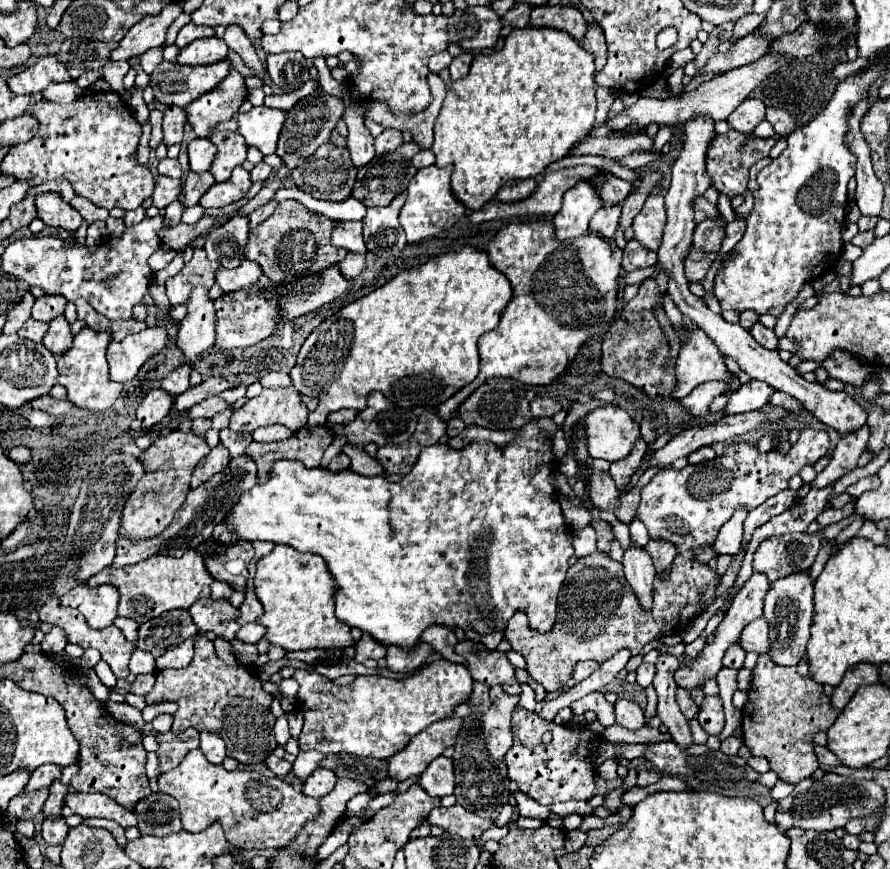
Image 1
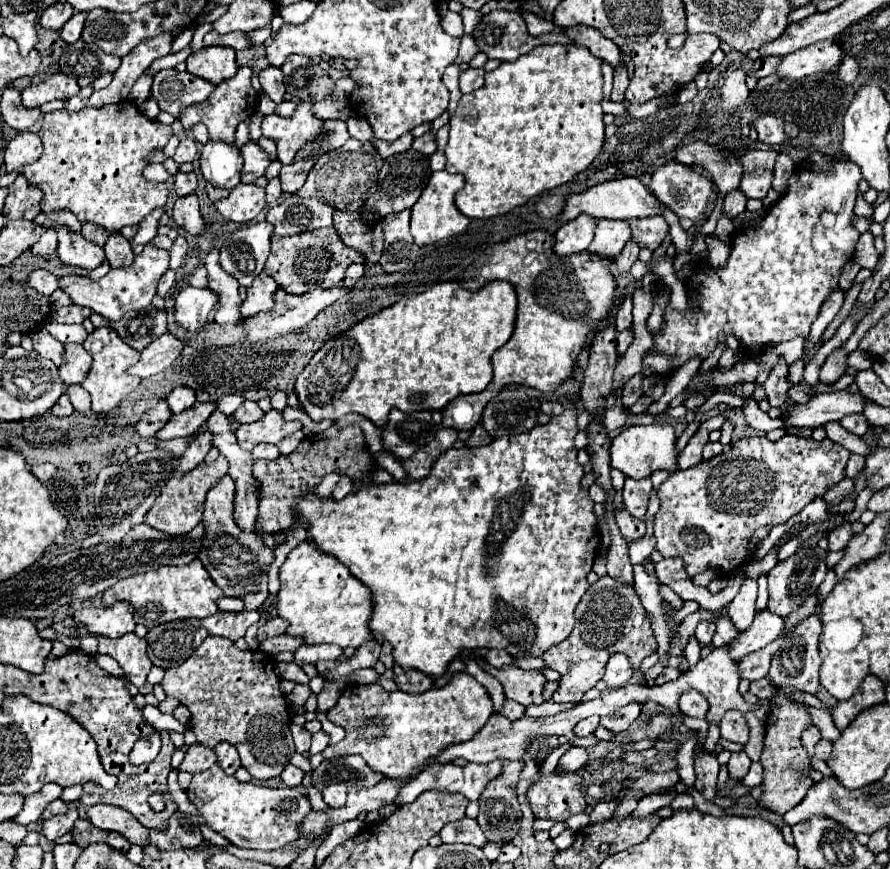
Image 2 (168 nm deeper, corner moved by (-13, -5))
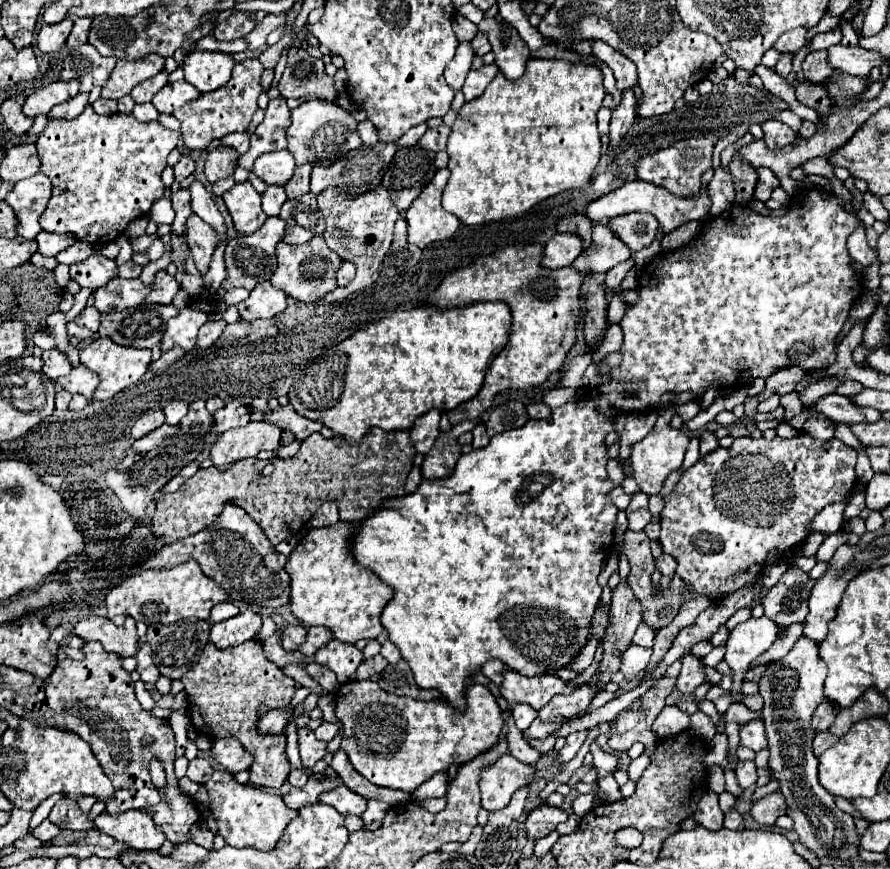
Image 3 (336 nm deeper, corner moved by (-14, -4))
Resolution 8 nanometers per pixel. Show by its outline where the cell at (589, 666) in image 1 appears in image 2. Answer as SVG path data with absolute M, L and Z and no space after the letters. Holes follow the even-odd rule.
M623 653L611 655L611 659L607 663L605 677L603 677L603 681L607 683L607 687L627 685L631 681L631 677L633 677L633 667L631 667L627 655L623 655Z

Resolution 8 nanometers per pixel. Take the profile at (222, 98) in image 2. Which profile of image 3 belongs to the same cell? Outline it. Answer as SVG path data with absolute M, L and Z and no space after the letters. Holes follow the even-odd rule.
M244 60L234 66L232 78L218 90L200 94L198 100L192 100L184 104L180 110L174 112L174 116L180 120L182 128L182 140L188 148L206 148L212 138L222 138L230 132L246 132L252 114L258 110L258 94L262 92L260 86L260 76L264 72L264 66L260 60Z

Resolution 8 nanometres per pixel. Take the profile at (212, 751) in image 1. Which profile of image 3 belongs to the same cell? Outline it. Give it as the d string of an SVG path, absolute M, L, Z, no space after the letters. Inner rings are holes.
M236 738L216 740L210 748L210 754L230 774L236 774L240 770L248 770L252 764L252 756L242 748L242 744Z

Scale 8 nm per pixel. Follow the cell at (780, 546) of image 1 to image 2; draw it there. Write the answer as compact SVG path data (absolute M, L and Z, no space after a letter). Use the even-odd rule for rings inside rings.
M799 547L797 553L791 555L787 561L777 563L767 575L767 579L769 579L767 611L775 613L779 617L787 617L791 611L801 607L811 595L815 595L817 587L823 583L823 579L827 575L825 555L827 555L827 551L823 551L819 547Z

